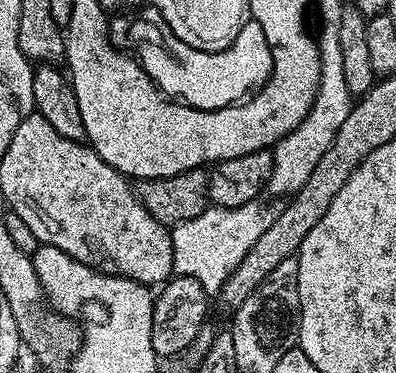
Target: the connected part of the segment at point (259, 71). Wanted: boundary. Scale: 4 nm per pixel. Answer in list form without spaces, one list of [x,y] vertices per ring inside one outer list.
[[[251,19],[248,23],[244,23],[244,31],[240,31],[240,35],[236,35],[236,43],[232,43],[232,47],[215,53],[196,51],[192,47],[188,47],[188,43],[171,37],[165,28],[157,28],[131,31],[130,41],[134,45],[138,45],[136,60],[140,68],[150,76],[150,80],[157,85],[160,93],[165,93],[167,97],[181,101],[184,105],[190,105],[194,109],[227,109],[229,105],[237,105],[243,99],[249,98],[270,78],[270,72],[274,66],[272,51],[268,39],[264,39],[264,27],[260,27],[260,23],[256,20]]]

